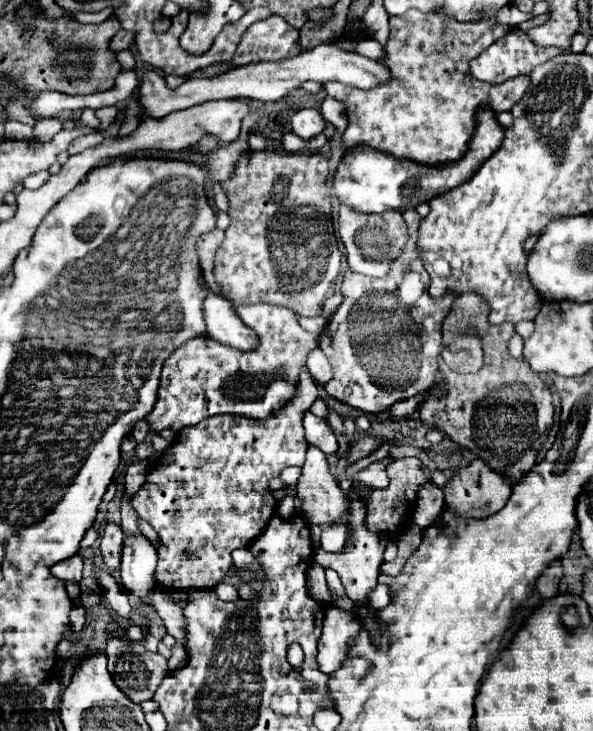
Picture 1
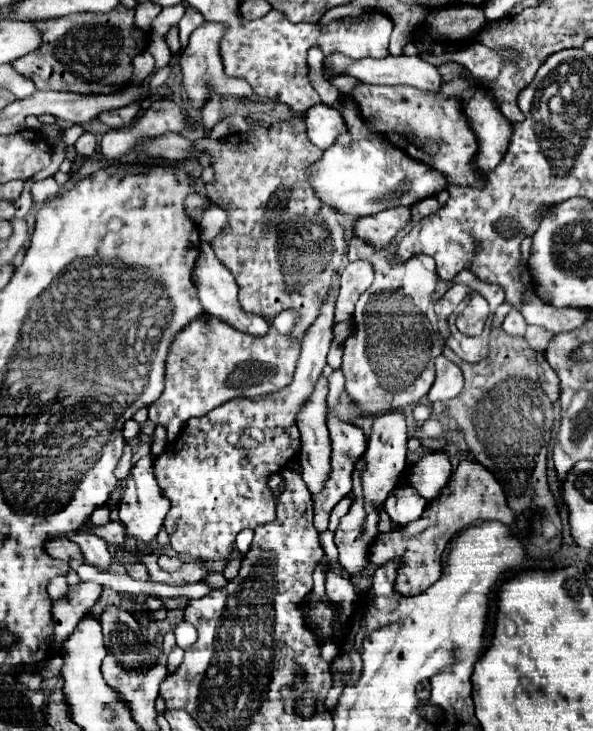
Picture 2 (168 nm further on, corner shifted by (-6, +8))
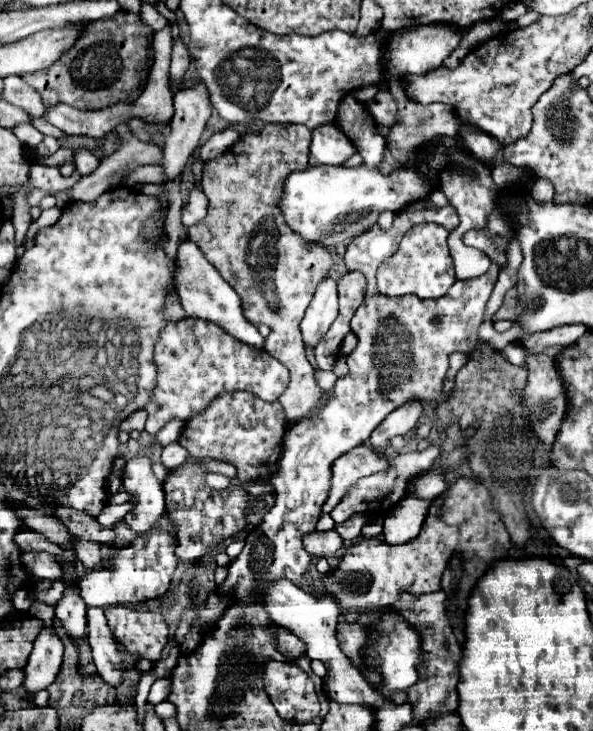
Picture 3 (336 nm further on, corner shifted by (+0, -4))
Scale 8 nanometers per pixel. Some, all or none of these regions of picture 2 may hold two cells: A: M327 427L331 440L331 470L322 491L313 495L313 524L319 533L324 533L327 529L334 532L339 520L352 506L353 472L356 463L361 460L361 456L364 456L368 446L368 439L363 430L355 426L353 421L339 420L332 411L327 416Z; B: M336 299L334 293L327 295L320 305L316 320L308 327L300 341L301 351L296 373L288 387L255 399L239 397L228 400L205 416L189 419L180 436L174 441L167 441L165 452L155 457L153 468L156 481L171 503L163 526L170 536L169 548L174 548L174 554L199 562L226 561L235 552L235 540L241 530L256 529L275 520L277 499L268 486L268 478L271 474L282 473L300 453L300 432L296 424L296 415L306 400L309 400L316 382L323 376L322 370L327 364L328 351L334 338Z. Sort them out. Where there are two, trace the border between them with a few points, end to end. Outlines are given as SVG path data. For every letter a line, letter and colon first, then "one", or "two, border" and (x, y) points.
A: two, border (350, 495), (346, 495), (331, 510), (328, 516), (329, 528)
B: one

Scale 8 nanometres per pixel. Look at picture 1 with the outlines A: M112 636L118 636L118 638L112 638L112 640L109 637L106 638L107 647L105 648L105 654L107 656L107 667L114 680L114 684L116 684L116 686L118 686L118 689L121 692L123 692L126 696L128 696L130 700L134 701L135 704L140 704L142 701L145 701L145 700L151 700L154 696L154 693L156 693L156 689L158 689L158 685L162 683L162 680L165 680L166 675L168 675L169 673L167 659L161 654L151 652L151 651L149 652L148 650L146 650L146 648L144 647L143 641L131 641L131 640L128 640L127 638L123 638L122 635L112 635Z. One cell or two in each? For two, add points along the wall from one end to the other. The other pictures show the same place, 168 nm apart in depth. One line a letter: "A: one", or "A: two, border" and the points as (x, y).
A: one

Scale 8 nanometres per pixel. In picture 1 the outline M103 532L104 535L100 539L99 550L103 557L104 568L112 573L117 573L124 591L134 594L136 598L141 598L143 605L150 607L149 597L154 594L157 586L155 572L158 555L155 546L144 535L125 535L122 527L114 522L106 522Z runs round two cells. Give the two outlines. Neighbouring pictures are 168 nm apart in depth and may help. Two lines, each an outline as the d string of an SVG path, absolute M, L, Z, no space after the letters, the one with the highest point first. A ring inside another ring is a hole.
M106 522L104 535L100 539L99 550L103 557L103 566L112 573L120 568L125 534L122 527L114 522Z
M127 536L117 576L124 591L141 598L143 605L151 606L149 597L156 590L157 552L146 536Z

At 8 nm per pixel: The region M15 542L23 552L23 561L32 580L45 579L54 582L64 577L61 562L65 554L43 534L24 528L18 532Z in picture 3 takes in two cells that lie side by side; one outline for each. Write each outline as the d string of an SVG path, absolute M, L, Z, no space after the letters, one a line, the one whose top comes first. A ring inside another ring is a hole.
M27 528L18 532L15 537L15 542L23 553L37 553L45 552L51 554L56 558L56 561L63 562L64 552L56 546L56 544L50 543L50 541L39 532L34 532Z
M45 552L23 553L23 561L29 569L32 580L45 579L54 582L64 577L61 562L56 561L51 554Z

